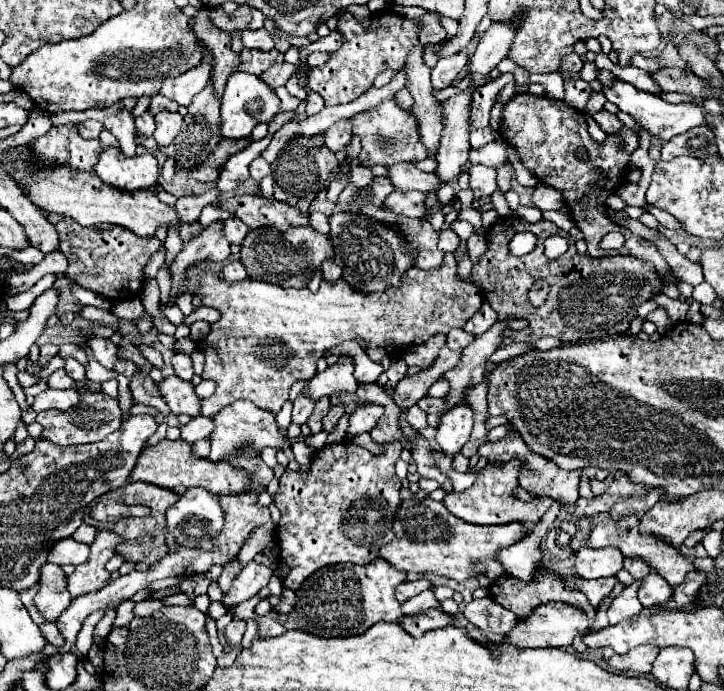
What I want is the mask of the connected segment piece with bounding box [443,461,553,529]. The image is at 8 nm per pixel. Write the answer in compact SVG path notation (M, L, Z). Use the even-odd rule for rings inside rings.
M507 461L507 465L485 465L485 469L479 473L477 481L461 493L447 493L443 499L443 505L459 519L467 523L477 523L477 525L499 525L499 523L511 523L511 521L521 521L529 529L533 523L537 523L543 513L549 509L553 499L549 497L537 497L533 501L521 501L513 495L513 491L519 487L517 483L517 473L515 461Z

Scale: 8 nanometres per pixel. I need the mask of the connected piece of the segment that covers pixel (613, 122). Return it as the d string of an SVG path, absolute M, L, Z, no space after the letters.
M605 109L599 111L599 113L595 113L593 119L597 121L597 125L599 125L605 133L619 133L619 129L623 129L623 121L621 121L617 115L607 113Z

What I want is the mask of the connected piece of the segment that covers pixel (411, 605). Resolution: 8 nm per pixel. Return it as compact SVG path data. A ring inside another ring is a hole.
M427 589L427 591L419 593L417 597L411 597L409 601L401 603L403 615L419 615L419 613L431 609L431 607L441 609L441 605L439 605L439 601L433 597L433 591L431 591L431 589Z

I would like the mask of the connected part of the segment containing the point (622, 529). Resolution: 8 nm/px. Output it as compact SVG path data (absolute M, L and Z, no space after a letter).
M625 515L621 519L613 519L613 517L605 517L601 523L597 523L587 539L585 539L585 547L591 549L599 549L599 547L617 547L625 557L635 557L641 561L647 561L647 565L651 565L651 571L655 571L657 575L661 575L671 587L679 585L687 573L697 571L695 567L695 555L683 555L681 549L673 547L669 541L665 543L661 537L655 537L651 533L641 533L639 531L639 517L633 515Z

